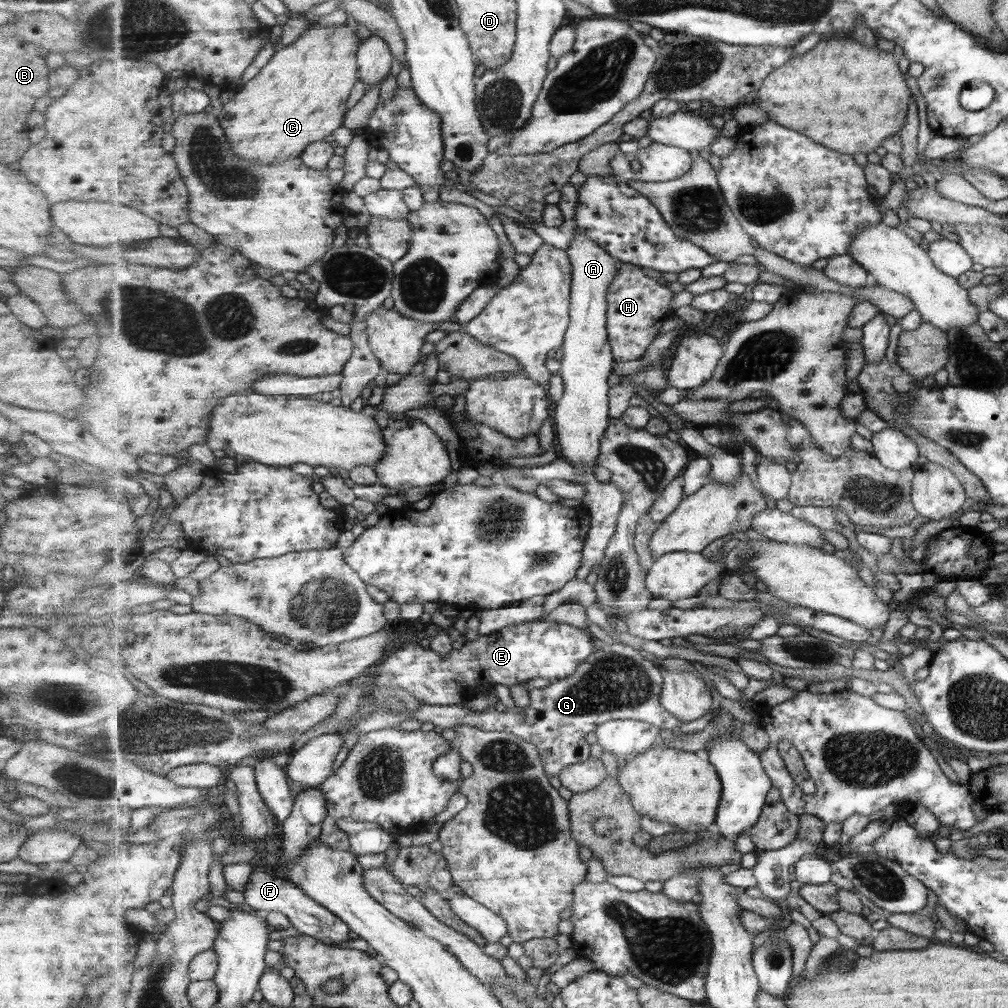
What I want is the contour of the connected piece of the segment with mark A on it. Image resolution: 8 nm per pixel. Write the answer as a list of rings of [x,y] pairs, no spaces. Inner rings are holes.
[[[576,226],[576,233],[573,237],[571,246],[568,248],[568,255],[573,265],[572,270],[572,296],[571,296],[571,304],[570,308],[570,326],[568,332],[566,334],[566,339],[564,342],[564,346],[562,350],[564,351],[561,362],[561,368],[559,369],[560,375],[564,380],[564,395],[561,400],[552,406],[552,410],[554,411],[551,416],[551,420],[553,423],[554,430],[553,432],[557,435],[558,445],[560,446],[560,453],[563,458],[566,458],[573,466],[576,468],[586,468],[586,466],[596,466],[598,464],[598,459],[600,458],[600,446],[603,435],[608,431],[608,426],[610,423],[611,415],[610,411],[610,390],[609,388],[609,376],[613,374],[613,366],[615,366],[615,356],[612,353],[612,344],[610,343],[608,336],[608,292],[610,288],[612,288],[612,284],[614,280],[616,280],[616,276],[620,274],[620,263],[621,261],[614,257],[603,245],[597,244],[597,241],[586,237]]]

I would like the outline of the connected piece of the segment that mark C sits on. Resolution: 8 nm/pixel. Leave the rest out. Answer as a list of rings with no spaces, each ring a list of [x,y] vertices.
[[[313,23],[295,44],[279,49],[259,73],[243,87],[237,89],[235,97],[224,104],[218,120],[229,137],[234,153],[254,163],[274,163],[292,159],[310,146],[312,142],[322,141],[344,126],[347,100],[357,82],[357,50],[363,45],[357,30],[348,25],[324,27]]]

